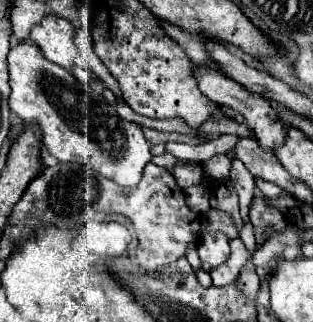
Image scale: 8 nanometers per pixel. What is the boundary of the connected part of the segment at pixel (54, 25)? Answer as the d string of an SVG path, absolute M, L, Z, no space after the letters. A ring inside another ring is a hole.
M45 17L39 25L31 29L29 39L37 43L43 55L51 61L61 65L63 69L71 71L75 67L75 59L79 47L75 43L77 27L61 17Z

